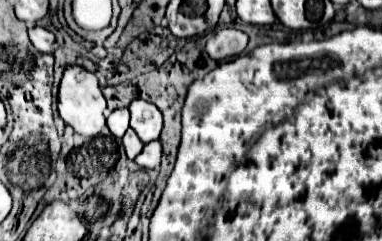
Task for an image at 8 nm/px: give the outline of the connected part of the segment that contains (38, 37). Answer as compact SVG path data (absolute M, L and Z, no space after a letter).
M33 26L27 30L29 32L29 38L33 42L33 46L39 50L39 52L49 52L53 42L55 42L55 36L47 30L47 28L41 28L41 26Z

